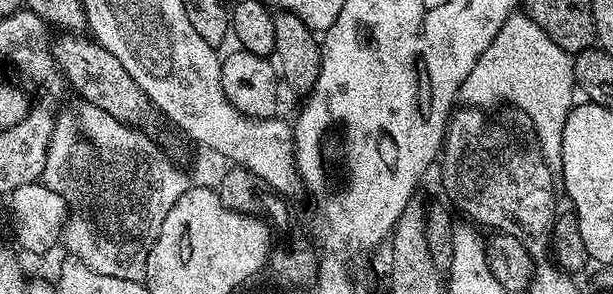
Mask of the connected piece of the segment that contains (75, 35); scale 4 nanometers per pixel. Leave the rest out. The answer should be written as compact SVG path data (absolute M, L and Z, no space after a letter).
M62 32L53 39L52 49L54 58L58 61L61 75L70 81L72 89L78 93L81 101L100 108L100 112L108 112L116 120L125 122L131 128L141 127L141 122L146 122L152 115L150 97L142 91L140 84L128 76L124 64L108 52L99 42L91 40L78 32Z

